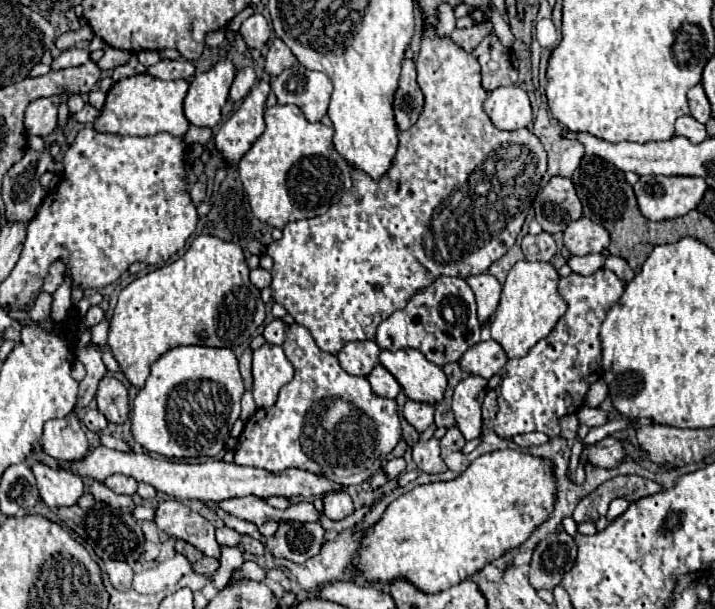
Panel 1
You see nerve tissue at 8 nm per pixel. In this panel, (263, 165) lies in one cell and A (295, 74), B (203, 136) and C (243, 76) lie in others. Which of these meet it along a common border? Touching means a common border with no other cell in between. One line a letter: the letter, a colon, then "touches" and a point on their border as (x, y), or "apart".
A: touches (300, 111)
B: apart
C: apart

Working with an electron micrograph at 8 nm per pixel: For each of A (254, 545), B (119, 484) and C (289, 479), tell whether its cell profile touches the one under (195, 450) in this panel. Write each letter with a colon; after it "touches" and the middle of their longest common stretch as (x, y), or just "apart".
A: apart
B: apart
C: touches (171, 458)

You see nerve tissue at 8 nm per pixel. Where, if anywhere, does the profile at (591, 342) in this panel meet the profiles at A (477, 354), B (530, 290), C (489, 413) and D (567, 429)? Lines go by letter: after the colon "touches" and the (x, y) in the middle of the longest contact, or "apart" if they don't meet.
A: touches (503, 367)
B: touches (553, 327)
C: touches (497, 405)
D: touches (559, 421)

